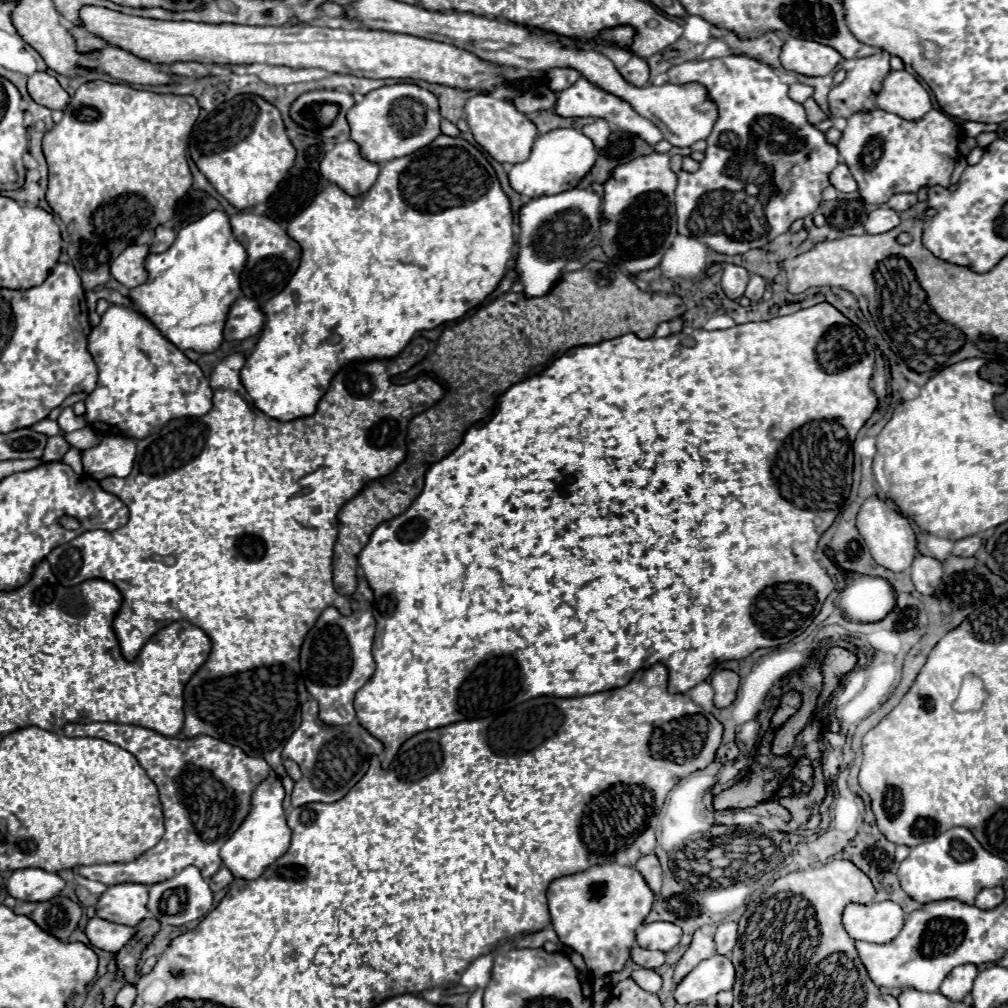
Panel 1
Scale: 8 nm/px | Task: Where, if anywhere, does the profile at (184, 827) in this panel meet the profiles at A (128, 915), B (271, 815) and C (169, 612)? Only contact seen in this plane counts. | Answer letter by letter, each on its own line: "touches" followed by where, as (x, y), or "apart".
A: touches (129, 882)
B: touches (242, 822)
C: touches (230, 744)

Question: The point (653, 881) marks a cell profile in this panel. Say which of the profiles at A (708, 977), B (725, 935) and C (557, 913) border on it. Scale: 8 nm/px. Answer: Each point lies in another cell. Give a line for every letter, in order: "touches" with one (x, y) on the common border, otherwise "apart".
A: apart
B: apart
C: touches (645, 882)

